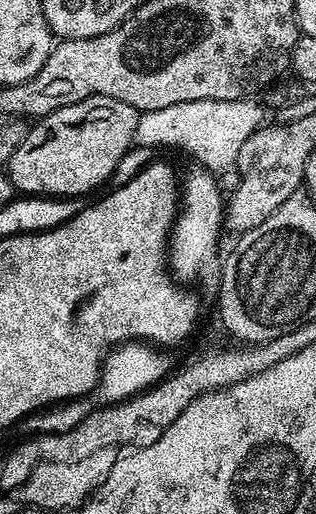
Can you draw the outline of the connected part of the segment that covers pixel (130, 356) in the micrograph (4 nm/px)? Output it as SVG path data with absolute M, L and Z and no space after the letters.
M126 342L117 345L105 358L105 363L101 365L101 377L93 391L87 396L76 400L67 400L42 411L40 414L30 414L20 421L21 436L28 438L32 436L64 434L69 430L74 430L75 426L83 422L93 411L95 406L106 406L123 403L125 400L138 396L142 392L160 384L161 381L170 375L168 351L154 346L149 342Z

